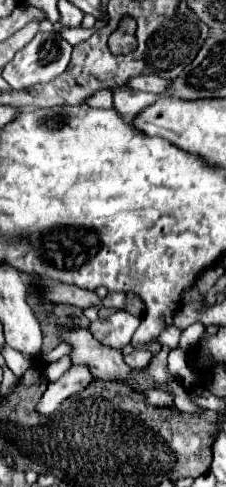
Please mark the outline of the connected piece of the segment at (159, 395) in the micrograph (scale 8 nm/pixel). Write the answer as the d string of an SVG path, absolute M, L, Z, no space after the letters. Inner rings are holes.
M135 386L135 392L143 392L145 398L147 398L147 402L149 402L151 406L163 406L163 404L167 404L169 408L175 408L173 398L171 398L169 394L165 394L165 392L159 392L159 390L141 390L141 388L137 388L137 386Z

